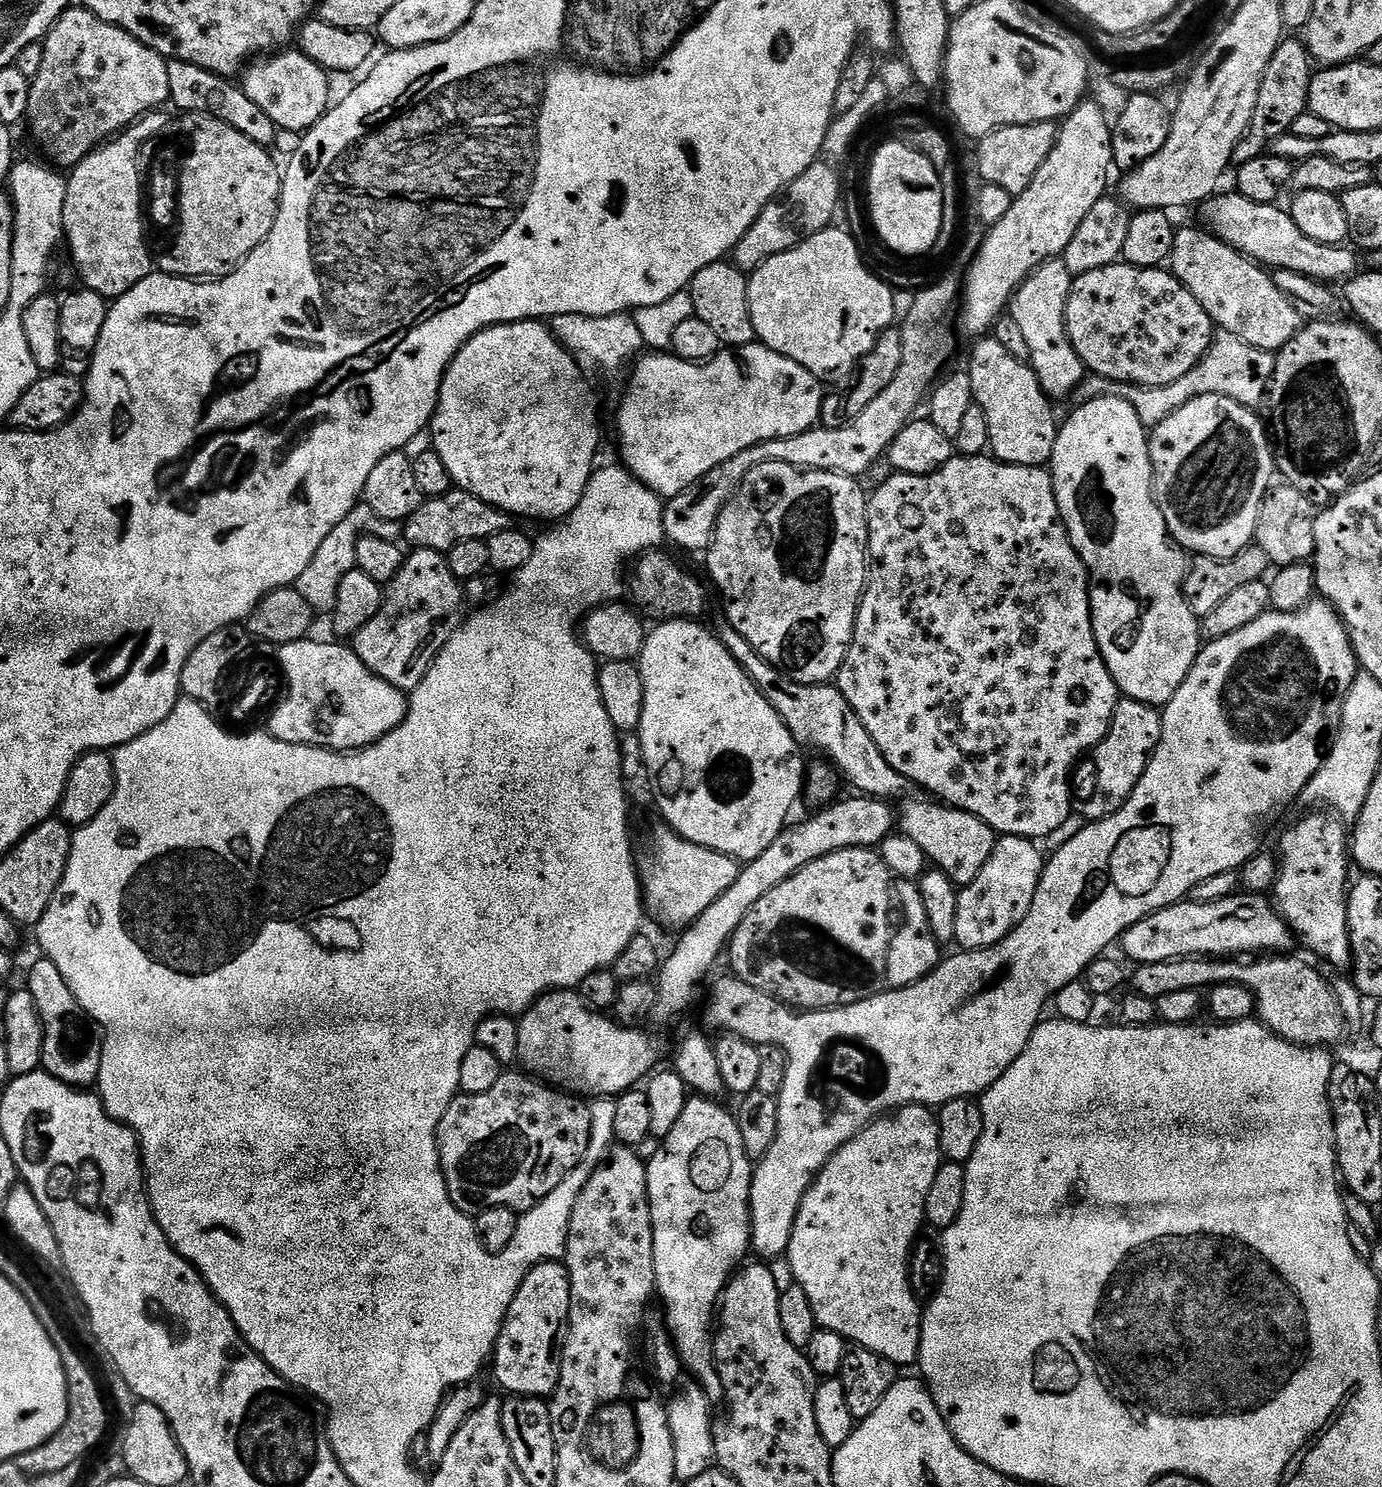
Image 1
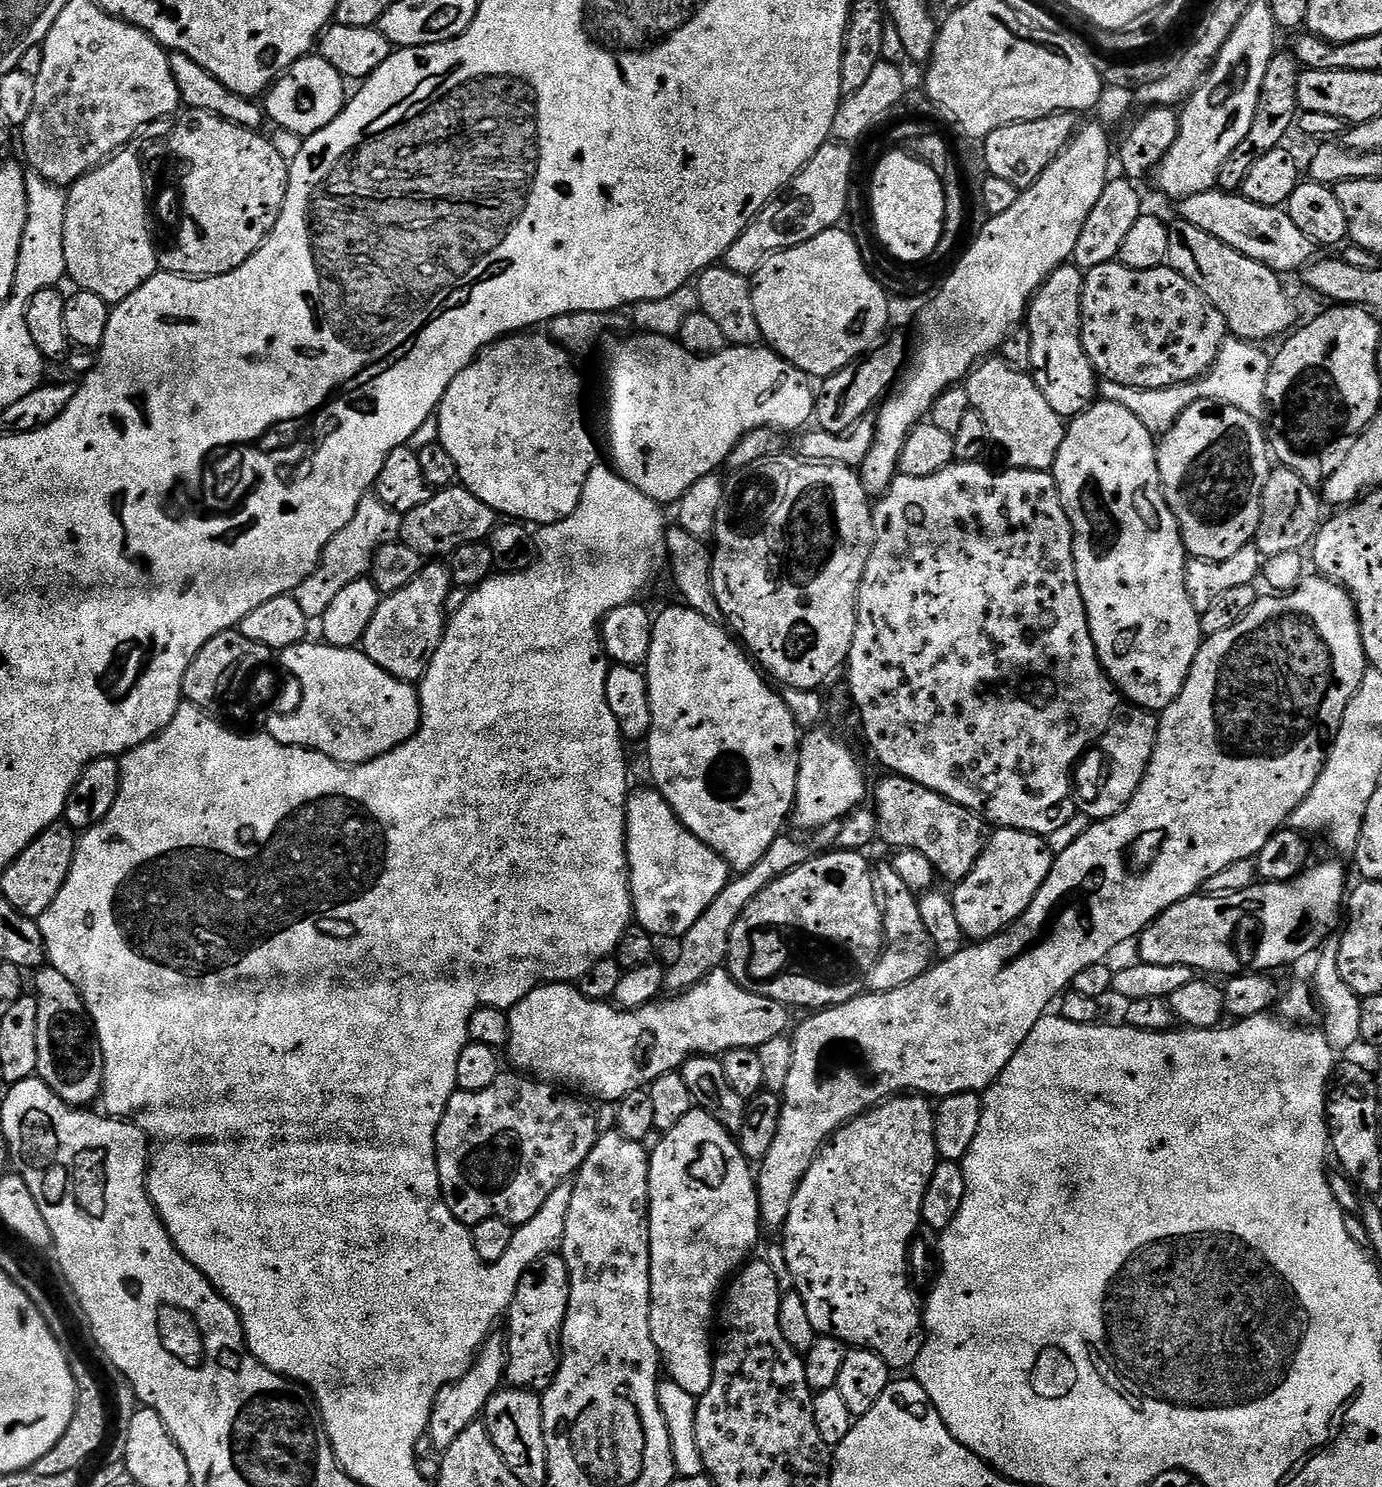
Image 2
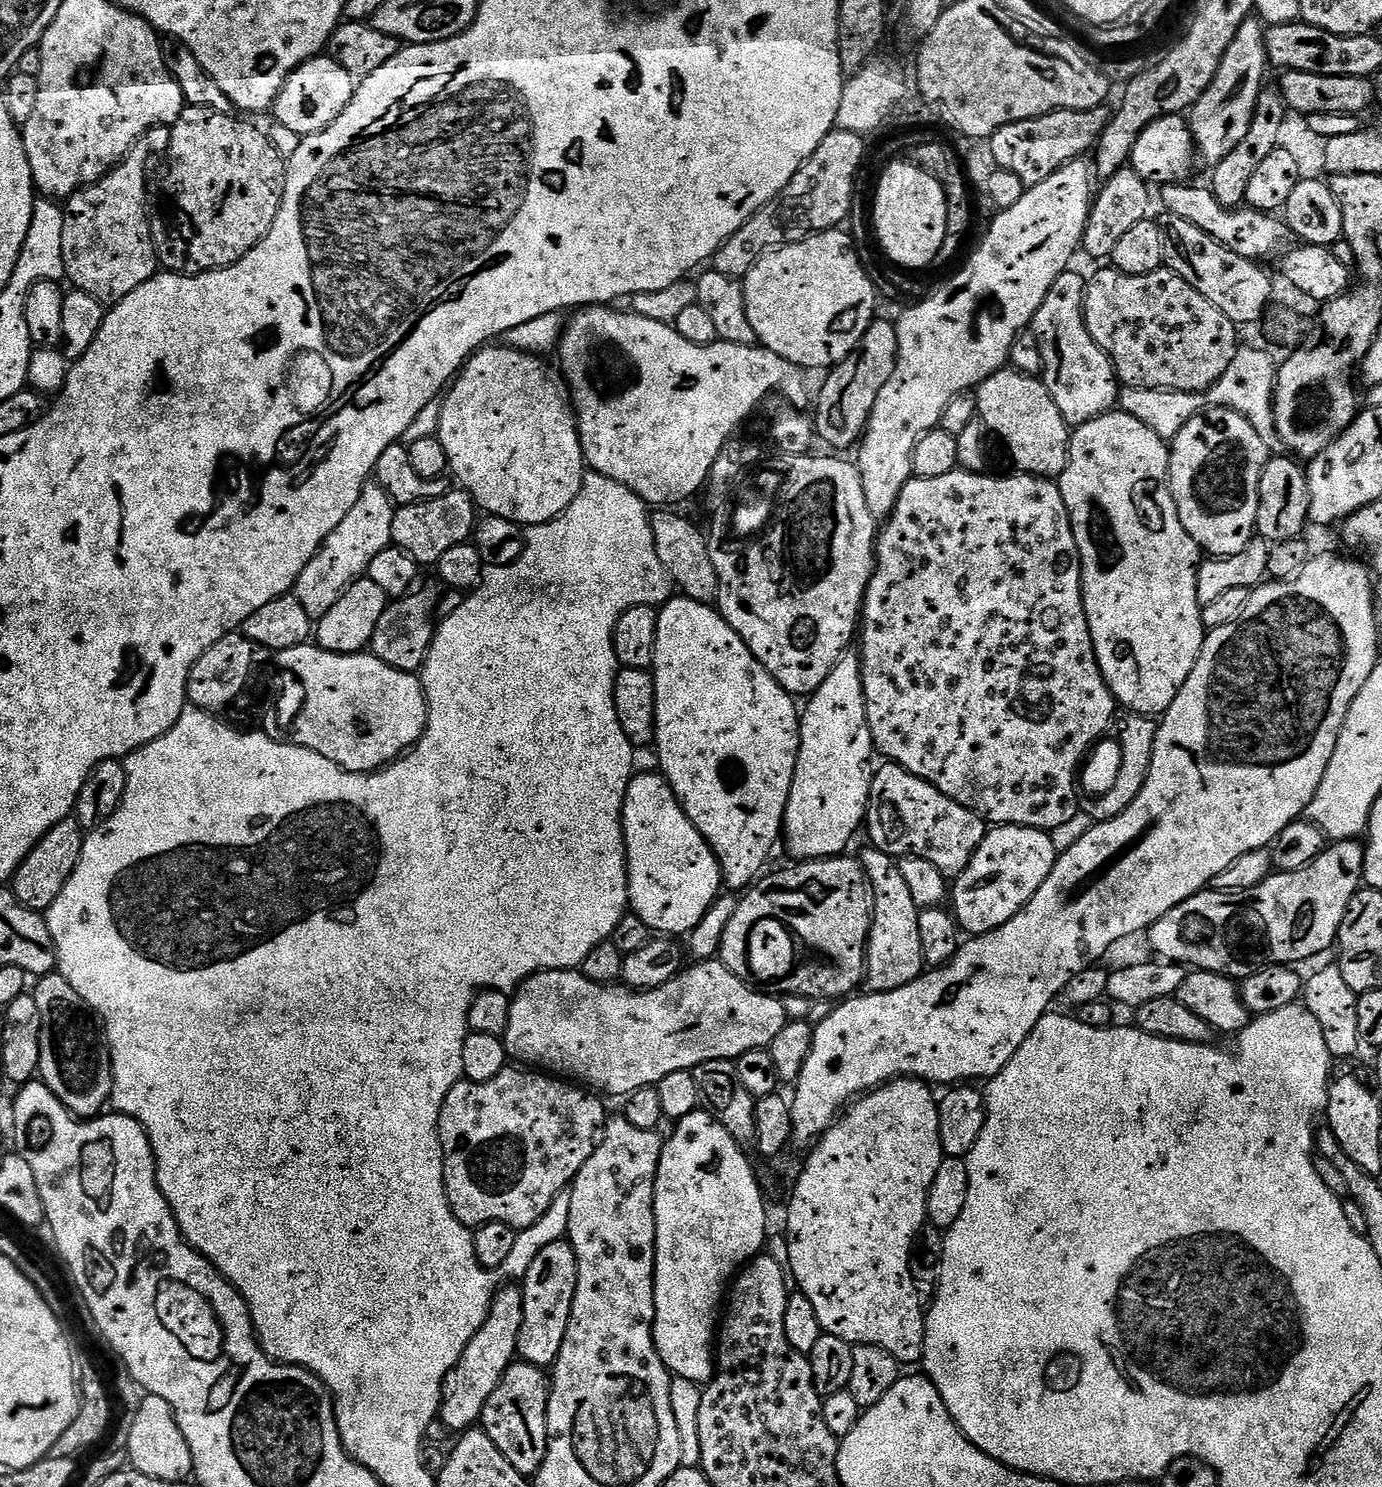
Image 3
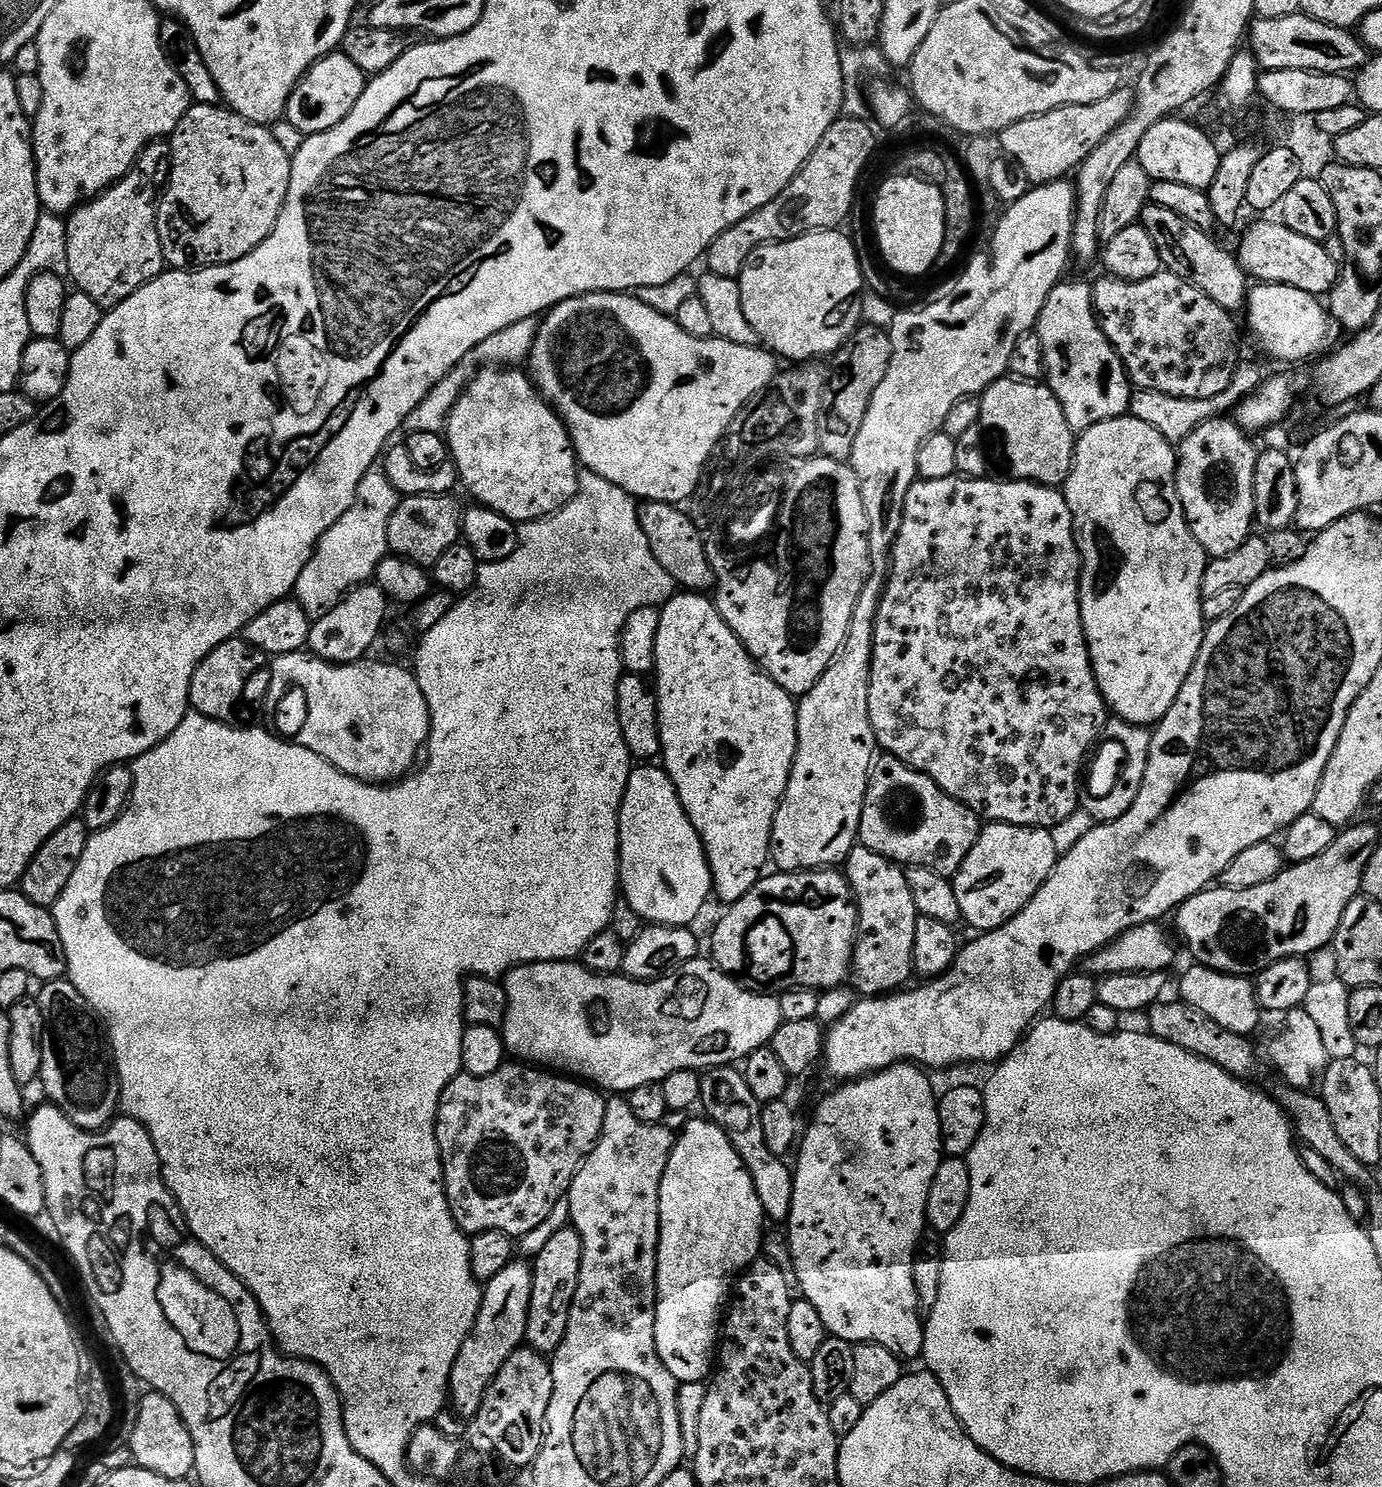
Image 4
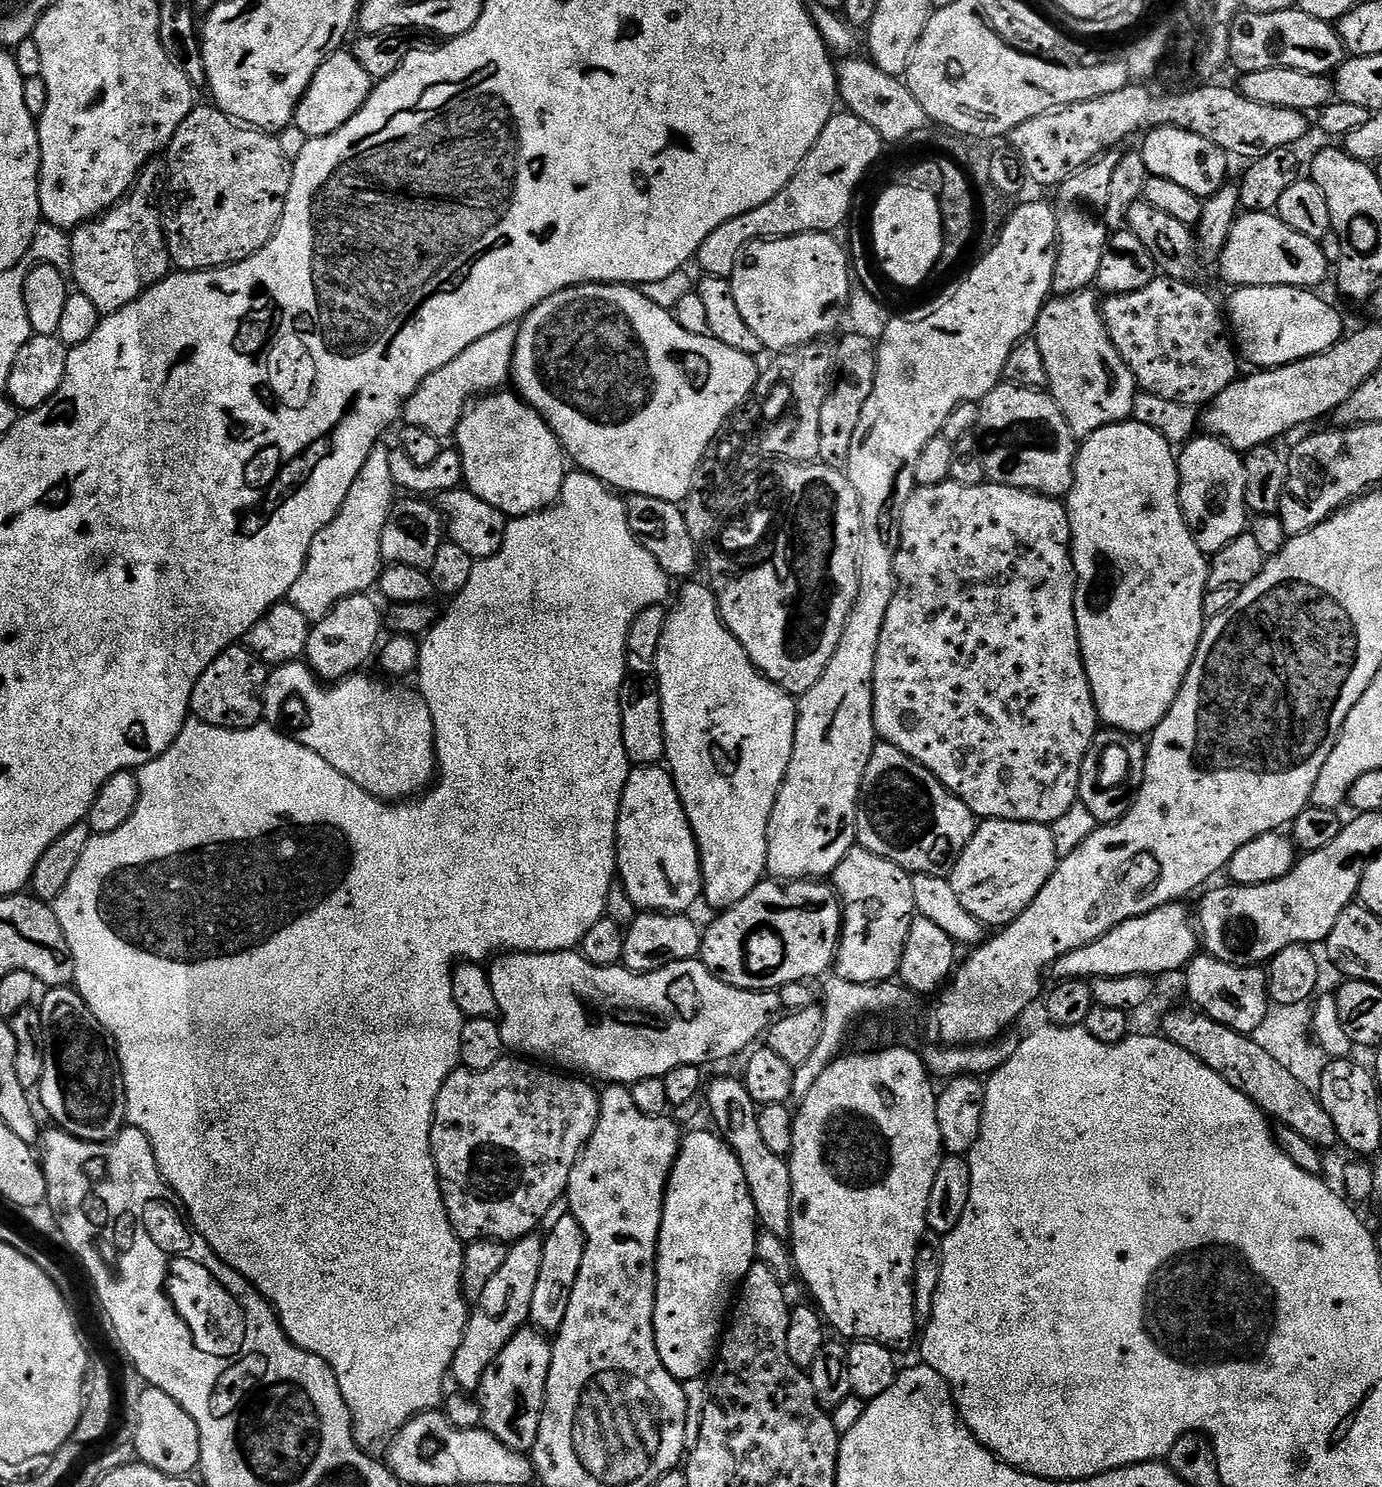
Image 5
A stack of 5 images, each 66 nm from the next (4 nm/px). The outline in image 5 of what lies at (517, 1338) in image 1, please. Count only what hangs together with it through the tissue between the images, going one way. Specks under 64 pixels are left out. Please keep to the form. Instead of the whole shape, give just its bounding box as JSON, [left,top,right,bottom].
[530,1214,588,1334]

